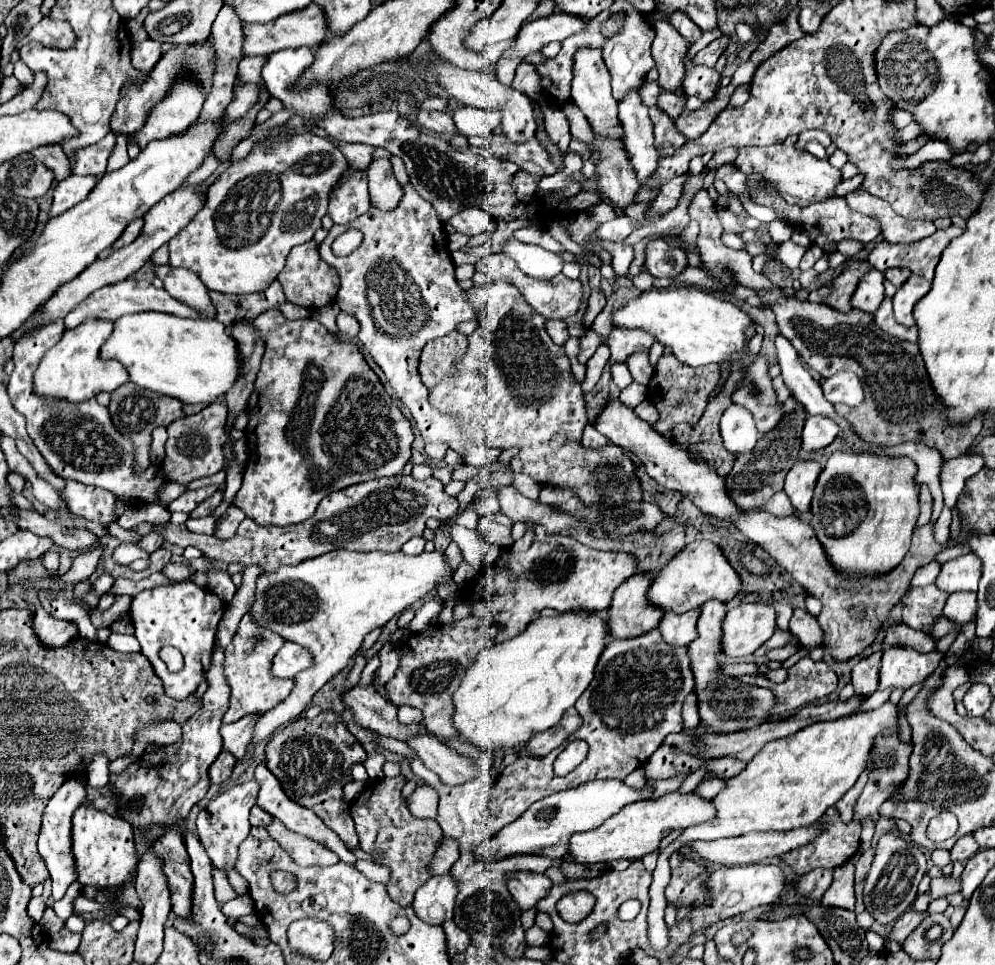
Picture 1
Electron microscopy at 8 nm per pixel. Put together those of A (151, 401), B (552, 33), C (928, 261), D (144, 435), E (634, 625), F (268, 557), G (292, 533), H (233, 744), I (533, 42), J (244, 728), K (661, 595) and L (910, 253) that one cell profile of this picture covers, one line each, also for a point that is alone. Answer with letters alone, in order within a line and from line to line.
A D
B I
C L
E
F G
H J
K

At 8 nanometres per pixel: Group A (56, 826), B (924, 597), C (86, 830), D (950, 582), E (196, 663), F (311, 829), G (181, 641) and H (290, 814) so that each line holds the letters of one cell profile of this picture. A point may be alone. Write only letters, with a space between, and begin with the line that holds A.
A
B
C
D
E G
F H

